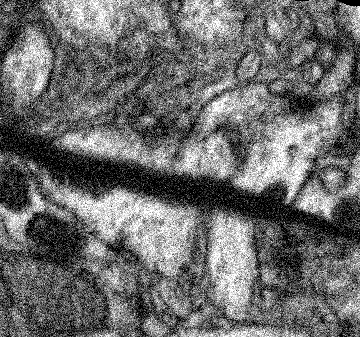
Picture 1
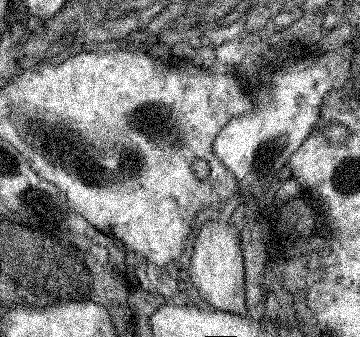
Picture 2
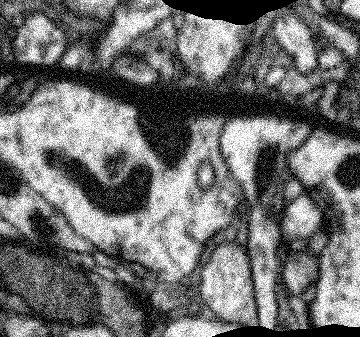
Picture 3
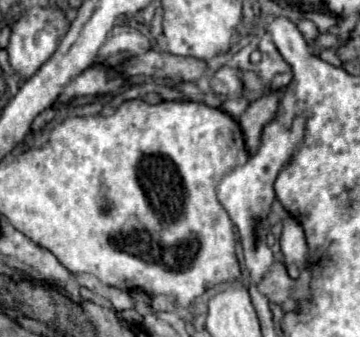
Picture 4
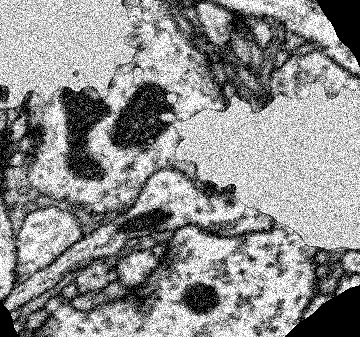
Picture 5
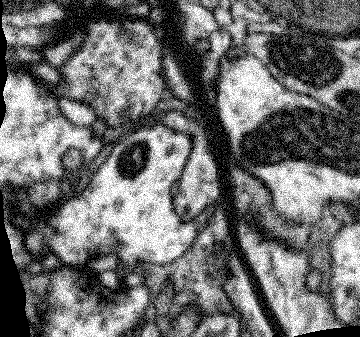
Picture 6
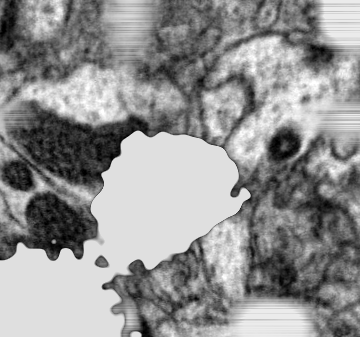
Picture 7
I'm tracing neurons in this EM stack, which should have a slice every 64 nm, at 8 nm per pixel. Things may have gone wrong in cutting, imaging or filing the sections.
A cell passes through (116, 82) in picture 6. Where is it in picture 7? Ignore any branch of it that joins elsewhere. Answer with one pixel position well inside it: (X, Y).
(290, 234)

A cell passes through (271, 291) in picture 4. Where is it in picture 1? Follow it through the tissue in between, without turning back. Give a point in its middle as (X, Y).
(333, 279)

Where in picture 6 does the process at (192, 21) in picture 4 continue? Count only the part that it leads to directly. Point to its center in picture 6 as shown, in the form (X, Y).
(213, 332)

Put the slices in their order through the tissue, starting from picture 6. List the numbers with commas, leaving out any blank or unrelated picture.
6, 7, 1, 2, 3, 5, 4

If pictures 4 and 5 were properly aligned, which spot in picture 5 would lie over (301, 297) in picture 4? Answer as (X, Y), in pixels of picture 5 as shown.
(92, 291)

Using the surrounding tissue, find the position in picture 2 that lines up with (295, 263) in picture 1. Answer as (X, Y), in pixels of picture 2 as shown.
(281, 261)

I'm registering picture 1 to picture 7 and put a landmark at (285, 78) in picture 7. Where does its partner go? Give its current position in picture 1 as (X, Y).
(270, 126)

